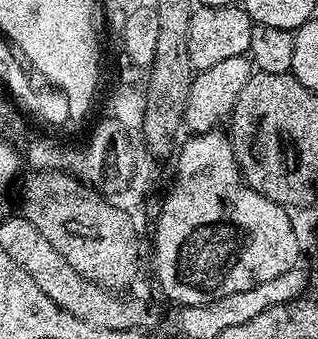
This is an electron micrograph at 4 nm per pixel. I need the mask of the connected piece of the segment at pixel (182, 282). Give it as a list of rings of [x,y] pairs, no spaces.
[[[222,130],[205,131],[192,134],[191,139],[183,143],[183,148],[179,151],[179,168],[175,171],[175,180],[171,183],[171,196],[163,203],[163,208],[159,211],[159,224],[155,227],[155,271],[159,274],[159,283],[163,286],[163,291],[175,305],[186,305],[188,303],[204,303],[213,301],[217,297],[225,297],[229,293],[241,293],[241,289],[253,289],[253,285],[261,285],[261,281],[270,281],[273,277],[278,277],[280,273],[285,273],[285,269],[296,266],[299,259],[299,235],[295,232],[295,227],[291,224],[288,208],[277,205],[269,201],[261,193],[257,193],[247,183],[243,181],[243,173],[239,170],[239,162],[235,160],[235,154],[231,148],[230,138],[226,134],[222,135]]]

